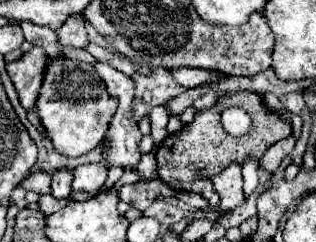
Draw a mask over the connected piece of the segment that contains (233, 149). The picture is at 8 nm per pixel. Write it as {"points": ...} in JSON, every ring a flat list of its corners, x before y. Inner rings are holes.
{"points":[[241,91,241,107,253,117,253,127,249,133,245,133,241,137,225,135,219,129,221,127,221,123,219,123,221,111,227,107,233,107,233,105,239,105,237,97,233,93,227,93,217,101,217,105,213,109,197,111,195,119,189,125,185,125,179,133,173,133,165,141,161,141,161,145,157,149,157,175,163,183,167,183,175,191,197,193,197,195,205,197,209,201,209,205,219,205,219,195,213,191,211,177,221,173,233,161,243,163,247,155,253,155,259,159,273,143,285,139,291,133,289,123,273,117,257,93],[201,157,209,157,209,159,201,159],[201,171,205,171,207,177,201,177,199,175]]}

